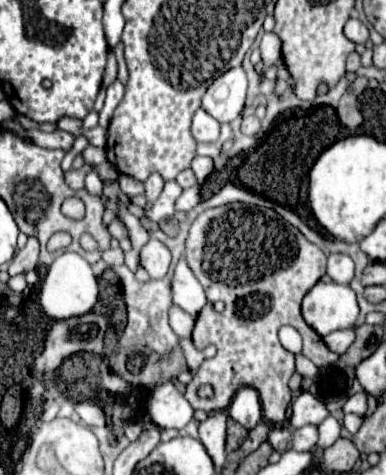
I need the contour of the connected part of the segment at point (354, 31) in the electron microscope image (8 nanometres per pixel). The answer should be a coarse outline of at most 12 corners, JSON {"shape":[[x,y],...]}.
{"shape":[[359,18],[345,24],[345,36],[355,44],[369,40],[369,30]]}

